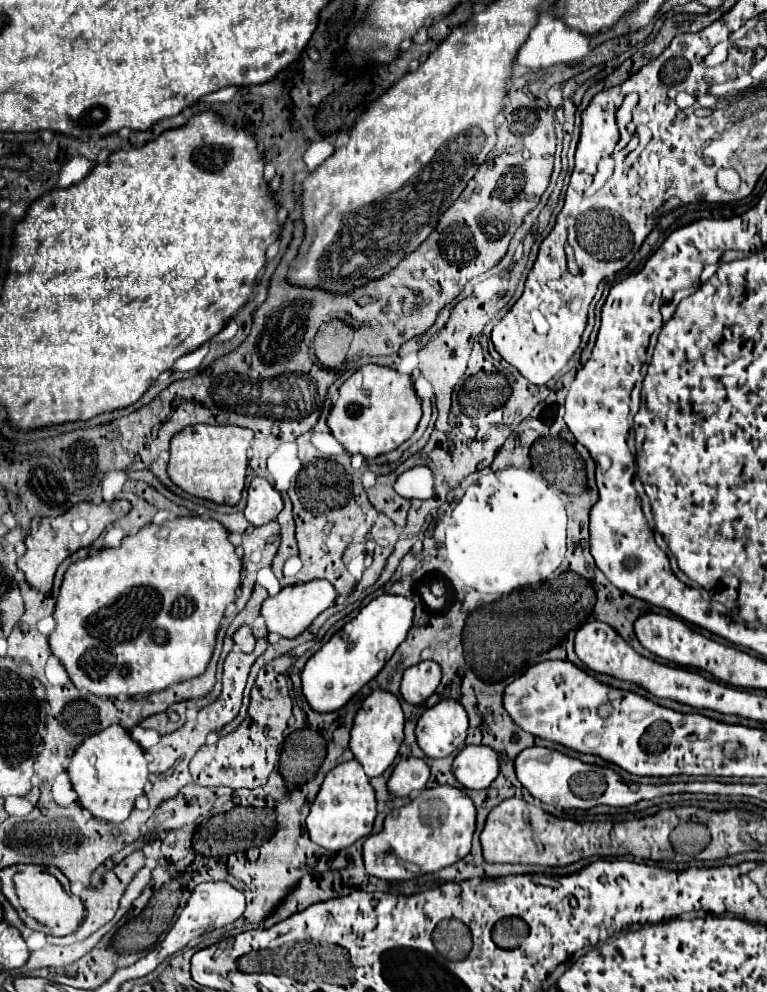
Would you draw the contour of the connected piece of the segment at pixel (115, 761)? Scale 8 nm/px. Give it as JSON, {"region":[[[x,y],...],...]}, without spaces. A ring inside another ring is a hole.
{"region":[[[107,727],[83,741],[83,745],[71,757],[67,775],[77,793],[77,801],[93,817],[111,823],[121,823],[129,817],[135,799],[143,793],[149,781],[149,769],[145,751],[129,737],[123,727]]]}

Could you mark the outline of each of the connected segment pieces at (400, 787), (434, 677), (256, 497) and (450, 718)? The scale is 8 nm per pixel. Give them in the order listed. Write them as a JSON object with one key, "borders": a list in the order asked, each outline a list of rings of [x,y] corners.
{"borders":[[[[409,757],[397,763],[389,777],[389,791],[399,797],[411,797],[413,793],[425,789],[425,783],[429,779],[429,767],[423,759]]],[[[421,661],[403,673],[401,697],[407,703],[419,705],[431,697],[441,681],[441,667],[435,661]]],[[[255,477],[247,493],[249,493],[247,507],[243,513],[247,521],[253,525],[265,525],[273,521],[279,515],[279,511],[283,509],[283,499],[279,491],[275,491],[275,487],[263,477]]],[[[441,699],[417,721],[417,743],[427,757],[441,759],[461,749],[467,737],[467,711],[455,699]]]]}

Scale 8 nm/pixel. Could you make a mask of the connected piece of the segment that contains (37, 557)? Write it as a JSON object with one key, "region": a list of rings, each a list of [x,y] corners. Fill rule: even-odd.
{"region":[[[111,501],[111,503],[101,503],[101,505],[93,505],[93,503],[77,503],[73,505],[67,513],[47,519],[47,517],[33,517],[31,521],[31,529],[29,535],[25,539],[27,551],[25,555],[17,561],[17,567],[25,573],[25,581],[41,591],[47,593],[51,591],[53,585],[53,575],[57,571],[57,567],[61,565],[61,561],[65,561],[71,553],[75,553],[81,547],[91,545],[101,531],[111,525],[115,519],[123,517],[125,513],[129,513],[129,503],[127,501]]]}

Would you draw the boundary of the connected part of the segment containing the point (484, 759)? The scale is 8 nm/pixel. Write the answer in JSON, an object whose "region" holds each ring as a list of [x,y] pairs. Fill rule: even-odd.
{"region":[[[467,745],[453,761],[453,773],[467,789],[485,789],[499,775],[499,757],[487,745]]]}

